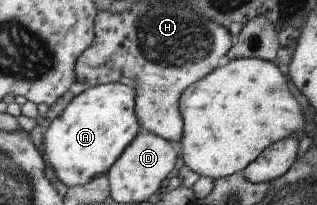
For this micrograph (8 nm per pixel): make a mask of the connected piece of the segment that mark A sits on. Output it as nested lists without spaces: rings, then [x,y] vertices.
[[[109,83],[97,85],[77,96],[64,114],[52,122],[44,137],[45,155],[49,166],[70,187],[88,185],[101,175],[109,175],[111,169],[123,158],[124,152],[144,132],[143,122],[137,113],[137,89],[130,83]]]

